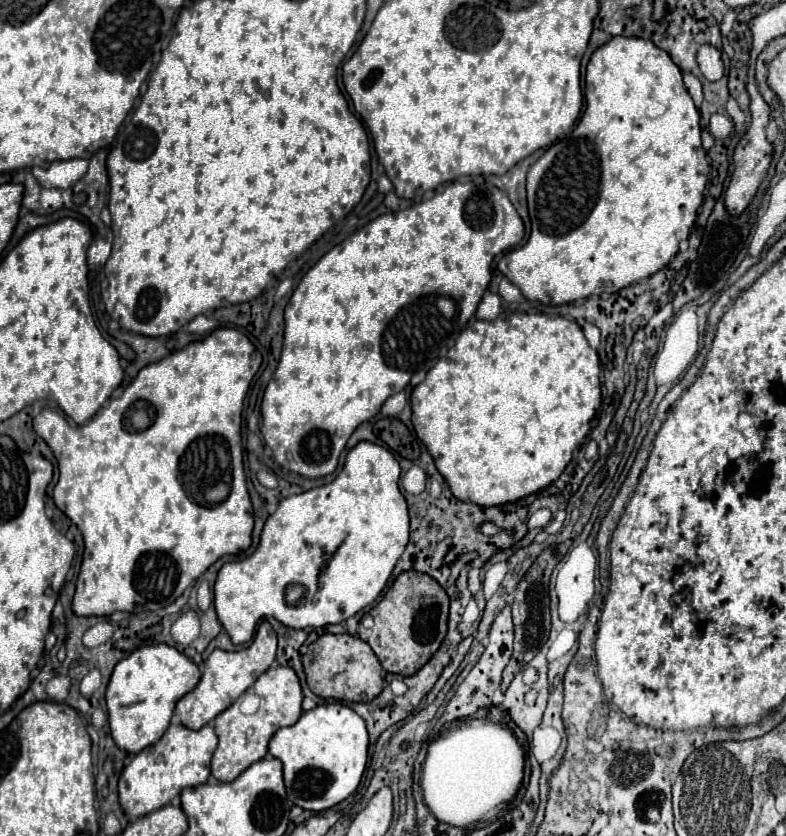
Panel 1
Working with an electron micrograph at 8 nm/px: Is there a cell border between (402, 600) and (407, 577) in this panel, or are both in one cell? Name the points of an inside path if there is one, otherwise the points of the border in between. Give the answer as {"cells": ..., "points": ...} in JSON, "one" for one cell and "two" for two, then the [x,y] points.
{"cells":"one","points":[[405,588]]}

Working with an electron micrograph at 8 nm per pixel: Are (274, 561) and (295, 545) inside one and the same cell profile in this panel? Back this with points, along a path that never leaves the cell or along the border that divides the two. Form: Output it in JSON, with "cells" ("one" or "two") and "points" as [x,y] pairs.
{"cells":"one","points":[[270,555]]}

